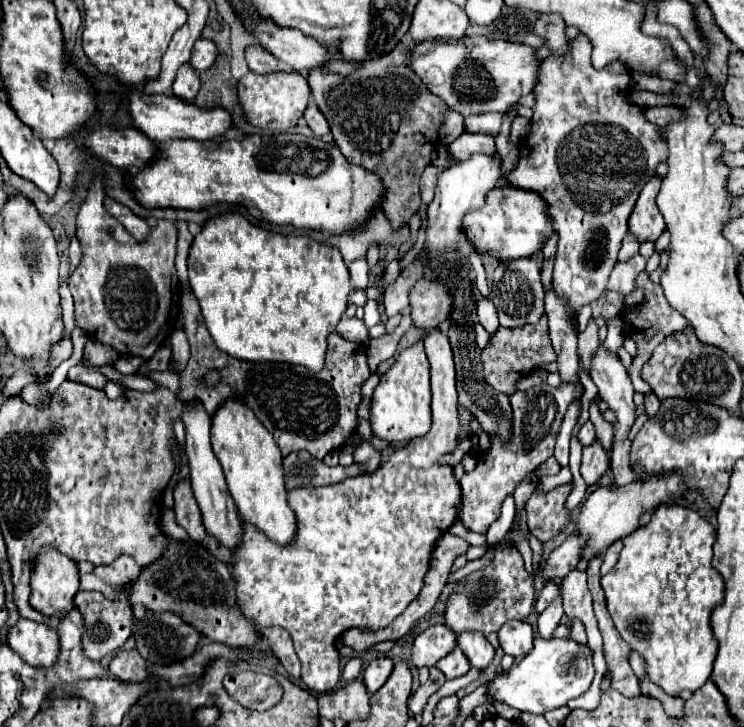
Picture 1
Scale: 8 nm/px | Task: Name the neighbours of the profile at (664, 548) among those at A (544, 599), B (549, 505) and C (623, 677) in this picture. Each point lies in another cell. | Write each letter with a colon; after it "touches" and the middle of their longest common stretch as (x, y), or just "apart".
A: apart
B: apart
C: touches (611, 616)

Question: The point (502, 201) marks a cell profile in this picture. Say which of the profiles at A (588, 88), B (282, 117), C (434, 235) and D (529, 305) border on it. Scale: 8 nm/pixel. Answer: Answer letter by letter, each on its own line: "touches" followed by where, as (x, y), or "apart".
A: touches (541, 199)
B: apart
C: touches (477, 208)
D: touches (520, 257)

